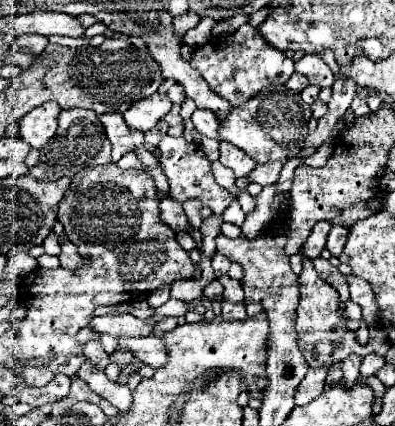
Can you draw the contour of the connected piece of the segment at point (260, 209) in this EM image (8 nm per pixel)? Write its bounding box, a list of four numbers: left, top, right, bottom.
[242,185,276,239]

